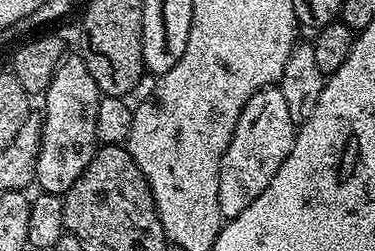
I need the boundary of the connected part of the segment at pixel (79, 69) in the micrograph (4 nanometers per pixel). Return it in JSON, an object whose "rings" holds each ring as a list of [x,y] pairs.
{"rings":[[[67,54],[41,100],[42,136],[34,174],[34,183],[39,192],[65,196],[66,191],[72,189],[74,182],[82,176],[84,169],[88,169],[99,146],[96,137],[96,109],[100,109],[102,96],[96,81],[92,81],[92,73],[88,73],[85,58],[81,54]]]}

